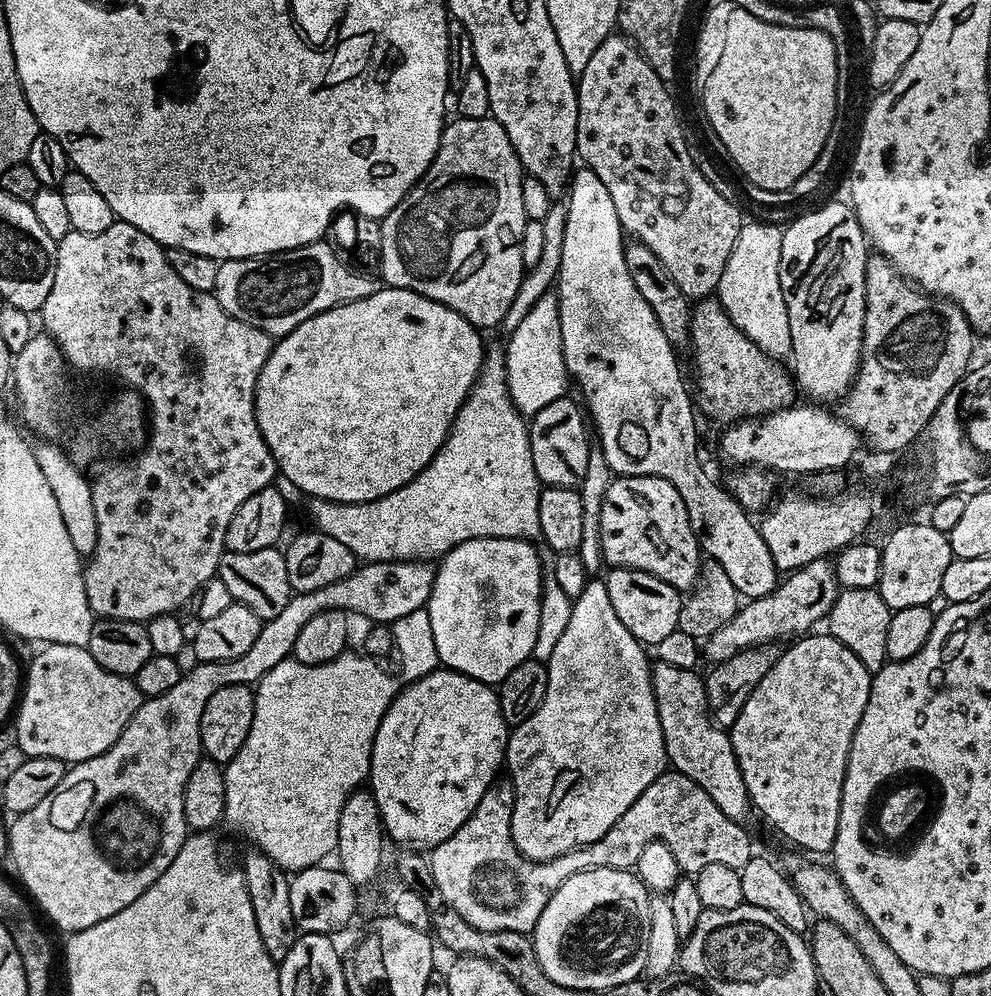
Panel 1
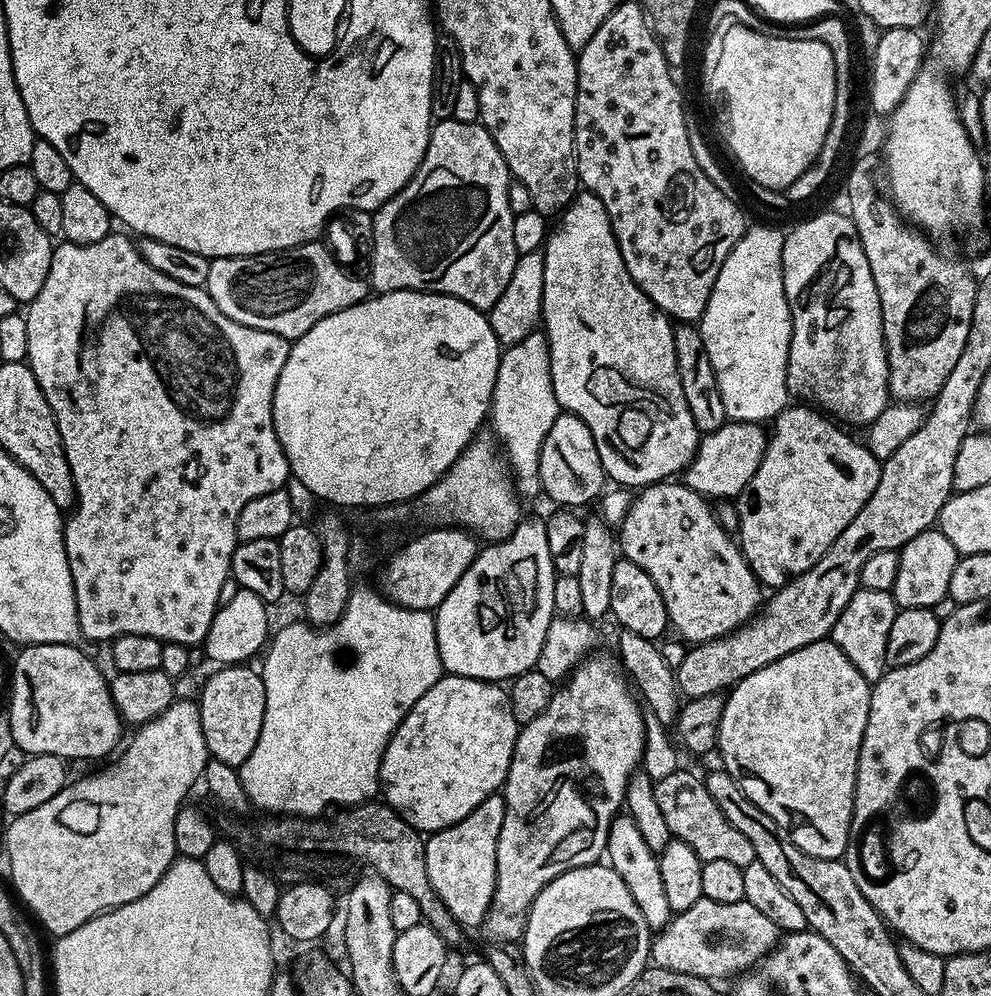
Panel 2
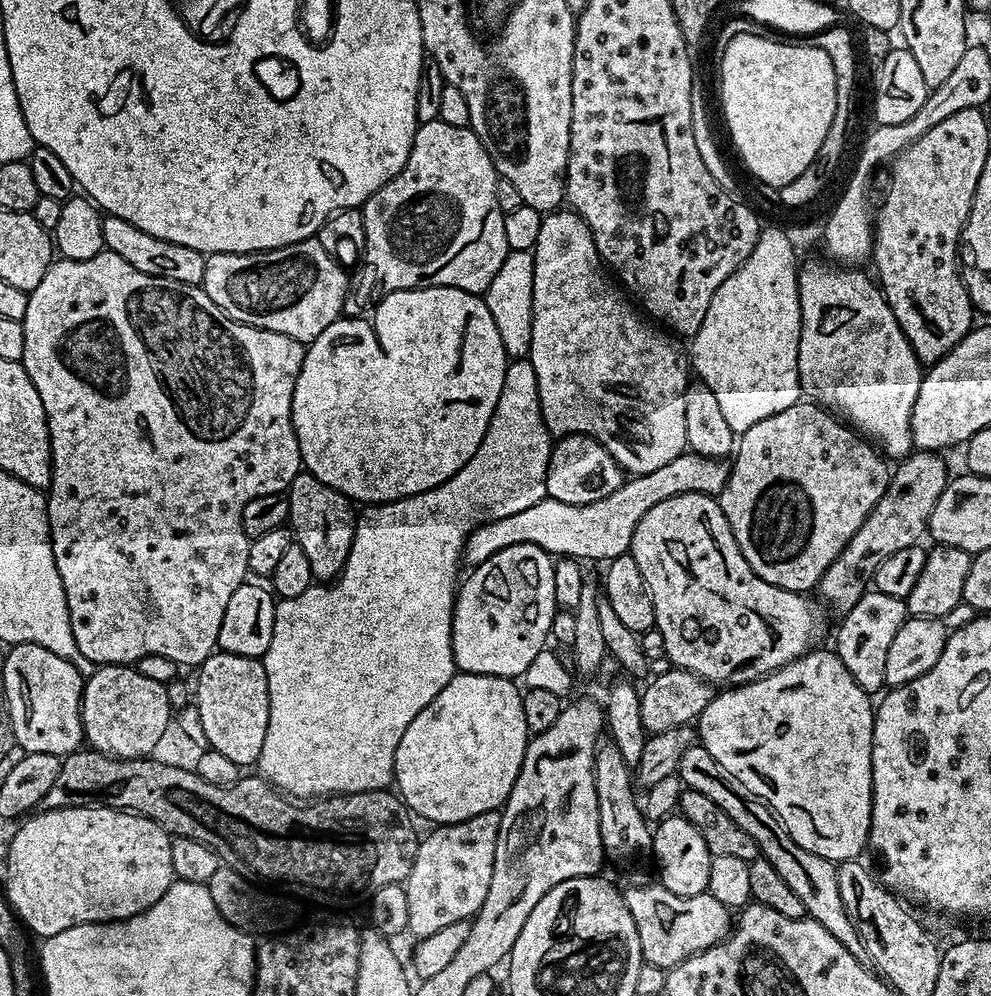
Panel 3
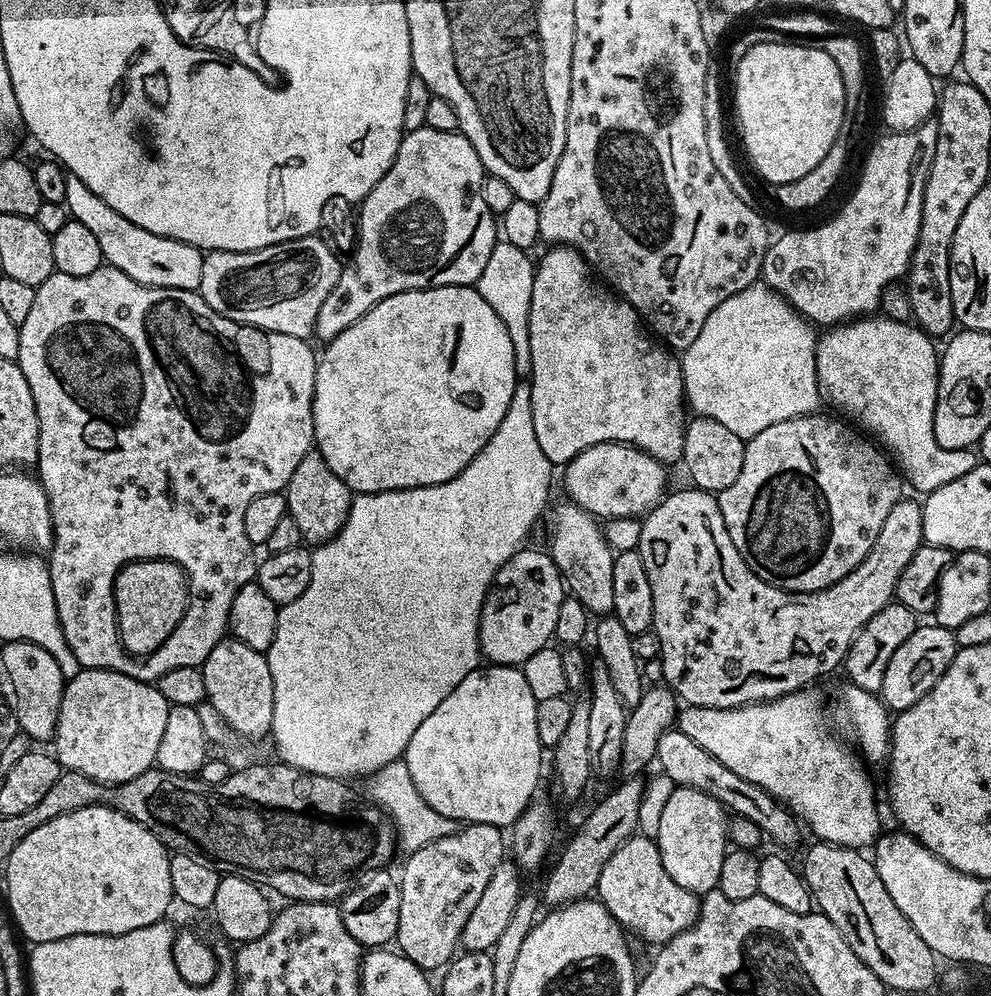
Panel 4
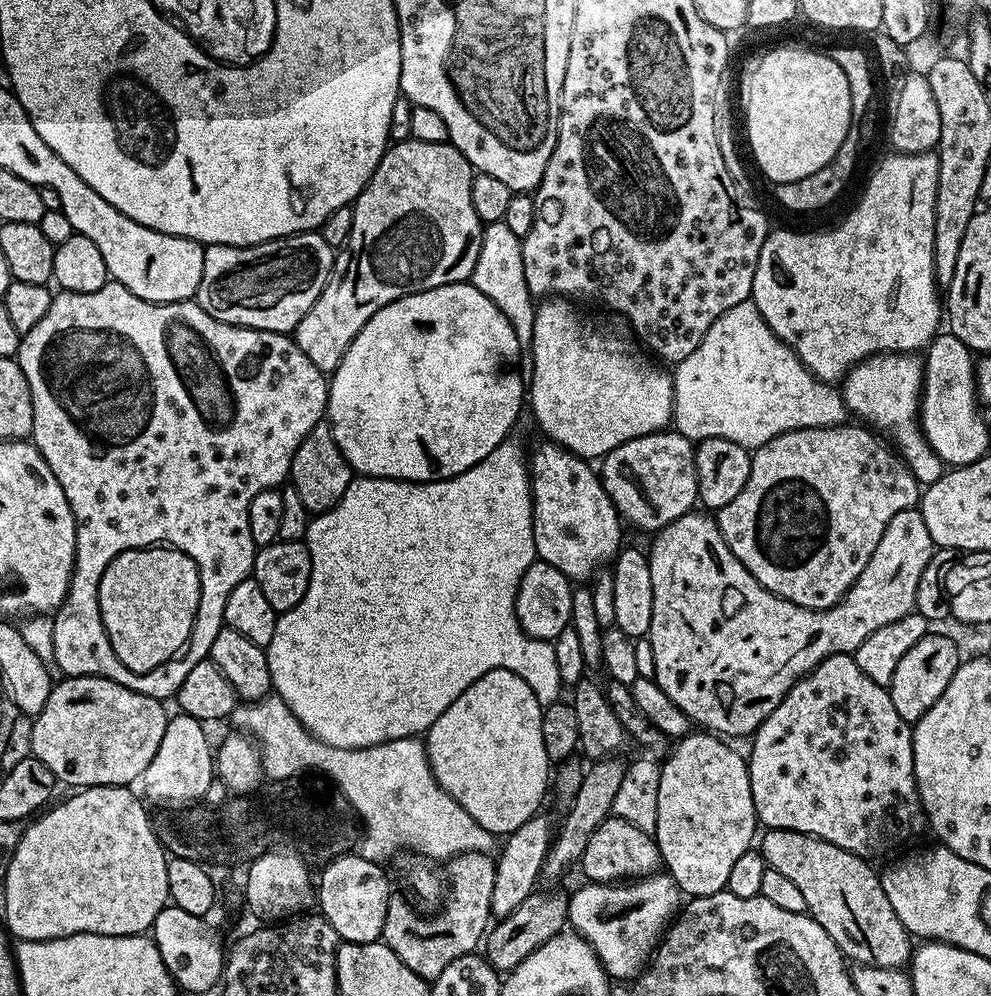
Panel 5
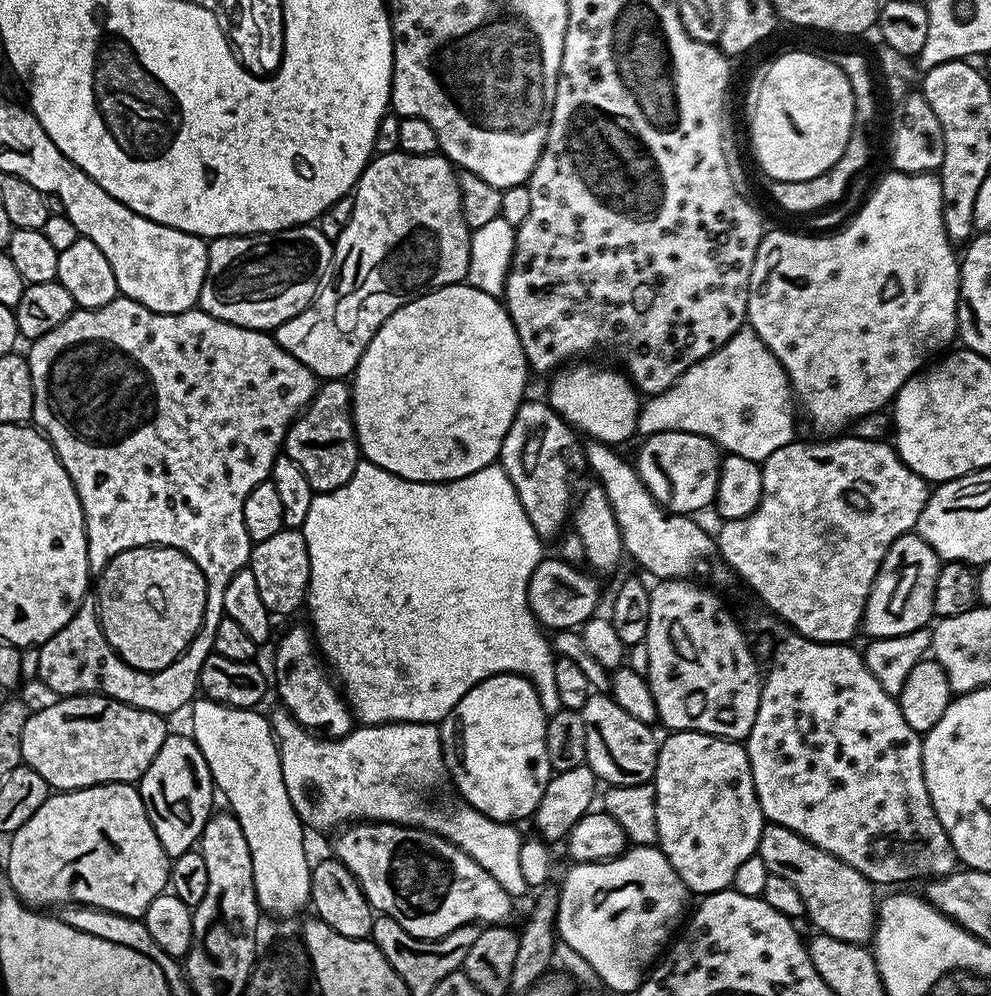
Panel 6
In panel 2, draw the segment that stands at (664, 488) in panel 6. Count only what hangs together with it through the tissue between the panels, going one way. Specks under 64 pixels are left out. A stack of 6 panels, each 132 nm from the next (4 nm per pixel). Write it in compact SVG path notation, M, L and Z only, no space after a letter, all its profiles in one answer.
M562 414L556 419L554 426L546 430L538 458L538 474L543 495L548 495L556 506L576 510L579 509L579 504L588 504L592 499L595 501L605 491L606 477L602 458L598 458L598 446L594 446L590 426L586 426L582 418Z

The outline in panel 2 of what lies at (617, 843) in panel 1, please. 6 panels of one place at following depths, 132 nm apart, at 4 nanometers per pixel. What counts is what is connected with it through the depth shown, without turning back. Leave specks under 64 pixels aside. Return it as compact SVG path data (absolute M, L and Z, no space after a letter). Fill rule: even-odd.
M677 770L666 778L655 781L655 786L658 810L662 810L666 826L670 826L675 839L686 842L686 846L690 846L690 850L698 854L701 862L719 862L722 858L725 862L734 862L734 866L743 869L757 860L754 846L750 846L750 841L739 830L730 826L726 814L718 810L718 802L710 798L708 785L701 777L699 780L692 772ZM503 795L487 796L462 822L440 832L433 832L424 841L426 874L436 897L462 926L483 925L492 895L496 889L496 847L502 830L506 802Z

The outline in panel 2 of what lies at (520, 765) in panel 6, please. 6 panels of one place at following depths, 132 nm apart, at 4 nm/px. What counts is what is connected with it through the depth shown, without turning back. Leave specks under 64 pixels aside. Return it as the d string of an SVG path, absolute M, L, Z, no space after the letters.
M441 676L402 718L390 738L380 763L379 795L410 827L421 834L454 826L479 806L487 796L503 789L516 745L518 725L510 710L508 693L499 683L465 676Z

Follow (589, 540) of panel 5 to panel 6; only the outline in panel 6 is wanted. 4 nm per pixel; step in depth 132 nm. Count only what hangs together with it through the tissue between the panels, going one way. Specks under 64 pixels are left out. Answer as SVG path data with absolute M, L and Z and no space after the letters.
M525 399L514 422L510 422L510 430L506 430L498 463L506 470L510 482L514 482L522 510L526 510L526 518L530 518L530 526L534 526L541 541L548 542L551 536L559 537L569 523L574 507L572 479L586 468L582 440L572 425L543 399Z

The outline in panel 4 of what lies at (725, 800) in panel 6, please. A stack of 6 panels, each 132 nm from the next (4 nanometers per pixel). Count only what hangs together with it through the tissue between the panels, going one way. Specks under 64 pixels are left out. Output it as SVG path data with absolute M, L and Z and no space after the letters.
M676 786L659 819L658 834L654 838L662 854L666 874L686 890L703 894L715 889L722 874L722 858L729 851L728 821L723 804L708 792L697 788Z

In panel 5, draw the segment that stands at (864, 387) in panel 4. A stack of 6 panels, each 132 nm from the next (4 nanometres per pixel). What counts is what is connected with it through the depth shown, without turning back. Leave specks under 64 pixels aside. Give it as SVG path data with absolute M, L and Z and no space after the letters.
M893 352L869 356L867 360L855 364L842 381L842 395L849 413L856 415L857 412L865 420L861 420L865 425L871 426L885 441L890 442L904 465L914 474L916 483L927 486L938 482L938 478L944 476L946 465L943 460L938 458L938 454L934 454L930 442L926 442L924 432L920 429L920 393L923 386L924 365L921 357L906 352Z

